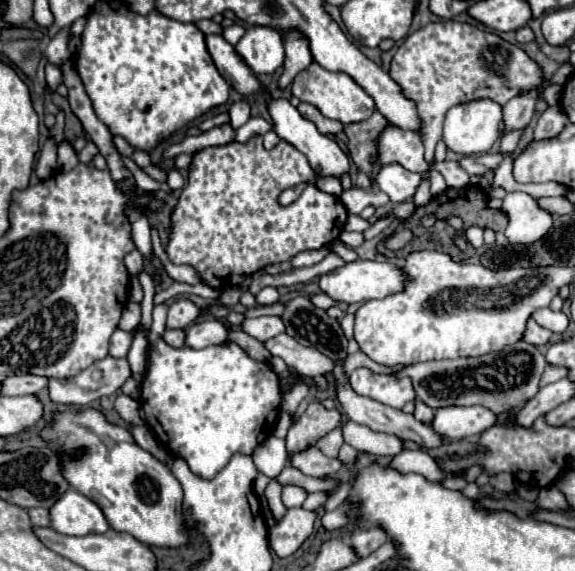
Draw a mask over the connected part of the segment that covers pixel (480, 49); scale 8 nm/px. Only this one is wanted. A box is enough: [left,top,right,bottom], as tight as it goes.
[388,20,544,162]

